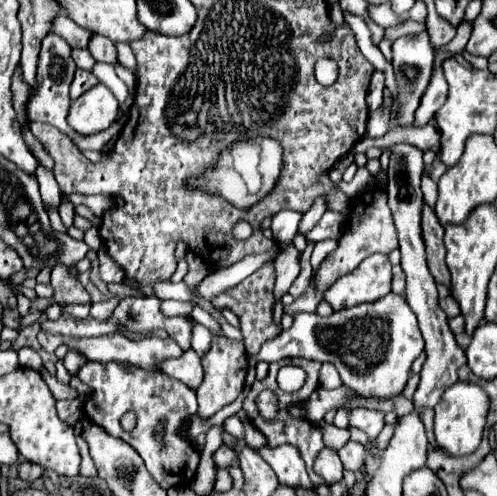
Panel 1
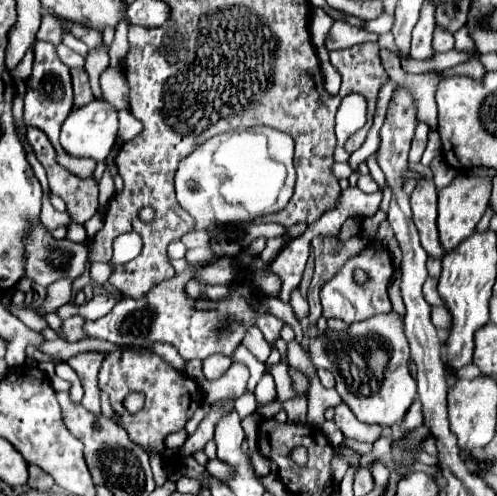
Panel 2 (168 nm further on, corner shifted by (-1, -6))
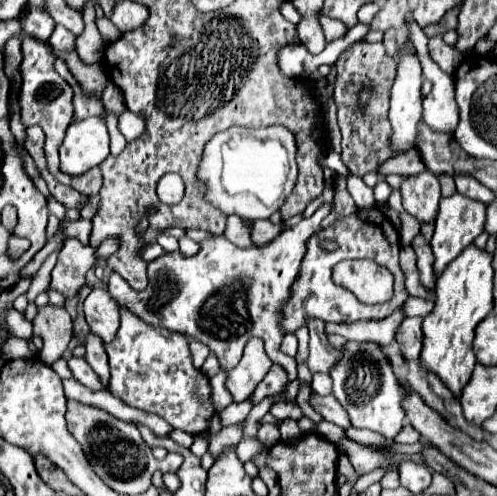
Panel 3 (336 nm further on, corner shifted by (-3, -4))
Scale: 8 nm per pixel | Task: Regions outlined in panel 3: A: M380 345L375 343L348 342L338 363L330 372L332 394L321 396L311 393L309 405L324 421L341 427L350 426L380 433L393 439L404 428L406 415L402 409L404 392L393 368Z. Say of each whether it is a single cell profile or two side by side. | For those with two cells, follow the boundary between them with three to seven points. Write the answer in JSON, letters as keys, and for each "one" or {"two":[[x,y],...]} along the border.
{"A":{"two":[[332,394],[344,408],[347,420],[351,425]]}}

